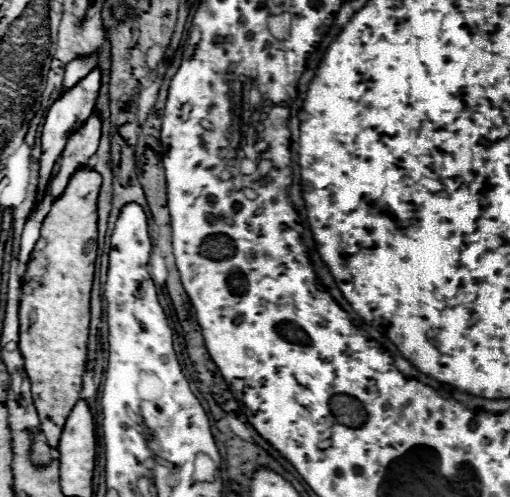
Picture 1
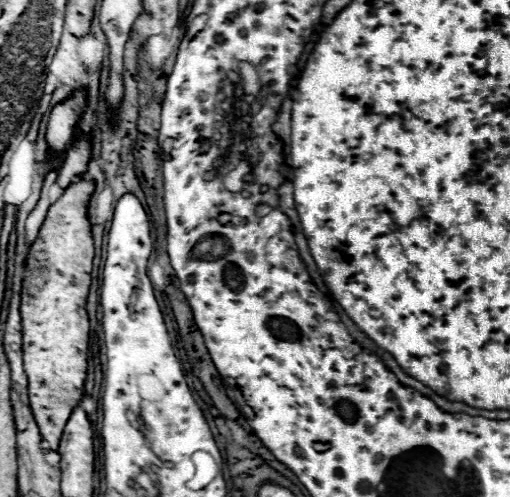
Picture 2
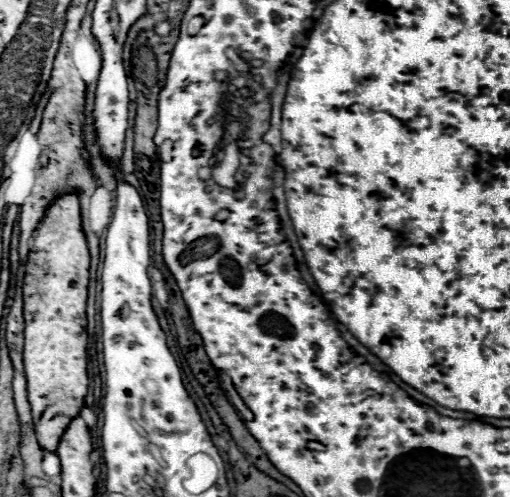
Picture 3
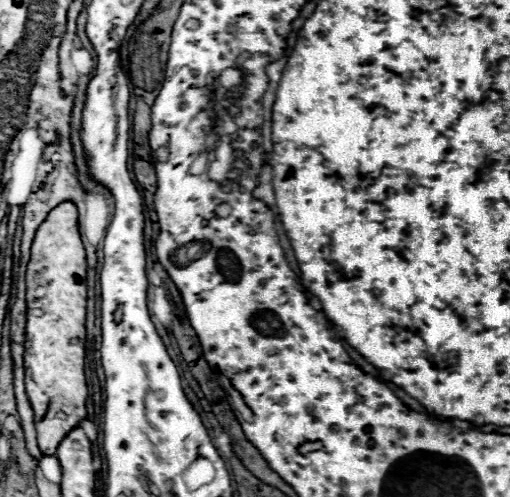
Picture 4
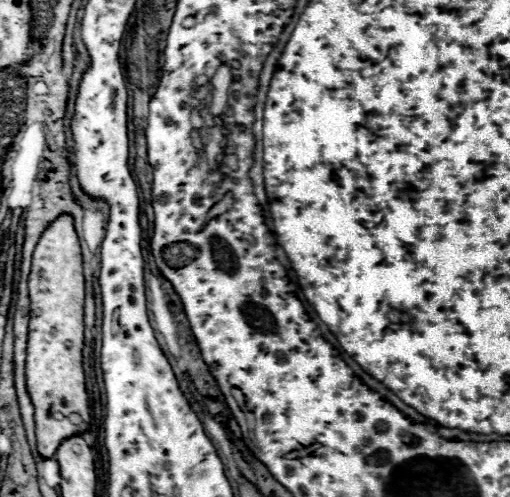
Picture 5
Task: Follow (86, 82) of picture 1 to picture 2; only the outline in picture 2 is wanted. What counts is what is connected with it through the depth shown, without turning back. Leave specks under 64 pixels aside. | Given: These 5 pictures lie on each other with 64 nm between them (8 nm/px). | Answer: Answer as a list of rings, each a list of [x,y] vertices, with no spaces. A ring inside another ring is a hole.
[[[76,94],[72,100],[68,100],[66,104],[60,104],[54,108],[52,116],[50,116],[50,126],[48,126],[48,144],[56,150],[64,148],[64,144],[70,140],[72,136],[72,126],[76,124],[78,114],[84,108],[84,96]]]

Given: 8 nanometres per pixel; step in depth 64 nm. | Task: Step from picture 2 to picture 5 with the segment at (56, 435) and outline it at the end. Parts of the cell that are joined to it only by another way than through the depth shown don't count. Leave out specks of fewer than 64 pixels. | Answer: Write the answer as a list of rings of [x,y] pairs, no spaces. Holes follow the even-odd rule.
[[[60,216],[40,238],[28,276],[30,324],[26,386],[34,404],[36,446],[42,458],[52,458],[58,446],[74,434],[90,430],[88,394],[82,368],[84,346],[84,276],[82,252],[70,216]]]

